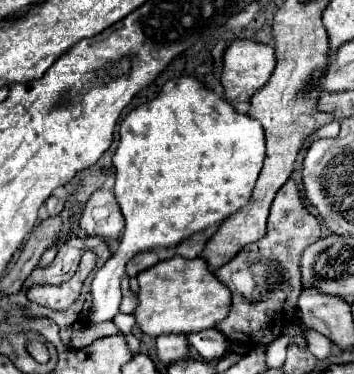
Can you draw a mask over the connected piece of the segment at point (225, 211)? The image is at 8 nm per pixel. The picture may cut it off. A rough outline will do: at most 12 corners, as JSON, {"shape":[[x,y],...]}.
{"shape":[[191,76],[121,122],[127,224],[95,272],[113,320],[125,264],[249,202],[263,126]]}

